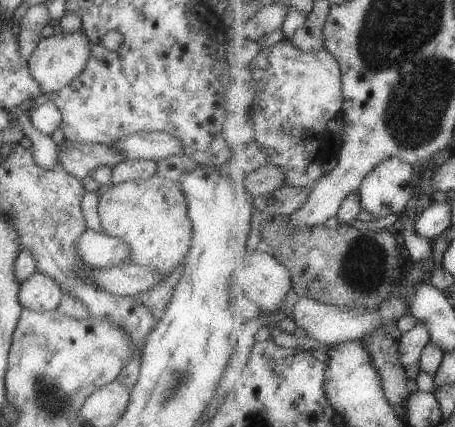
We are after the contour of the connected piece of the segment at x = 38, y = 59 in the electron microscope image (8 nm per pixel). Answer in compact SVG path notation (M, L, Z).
M81 30L70 33L61 31L60 34L42 37L31 52L27 65L30 76L34 78L34 82L38 84L41 92L53 93L68 84L74 76L78 76L79 72L82 72L88 56L90 56L90 42L86 40L86 36L82 34Z

